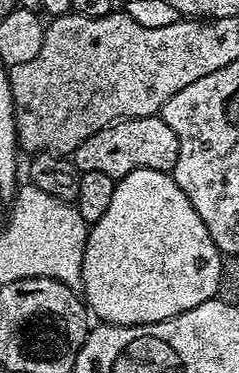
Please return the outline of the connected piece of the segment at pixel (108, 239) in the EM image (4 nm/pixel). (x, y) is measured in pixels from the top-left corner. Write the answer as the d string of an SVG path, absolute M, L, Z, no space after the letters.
M136 169L115 182L108 210L89 228L80 291L87 308L93 314L95 311L103 323L114 323L117 327L159 323L188 309L196 309L196 305L219 294L223 258L204 221L200 221L200 213L192 209L173 174L156 169Z

